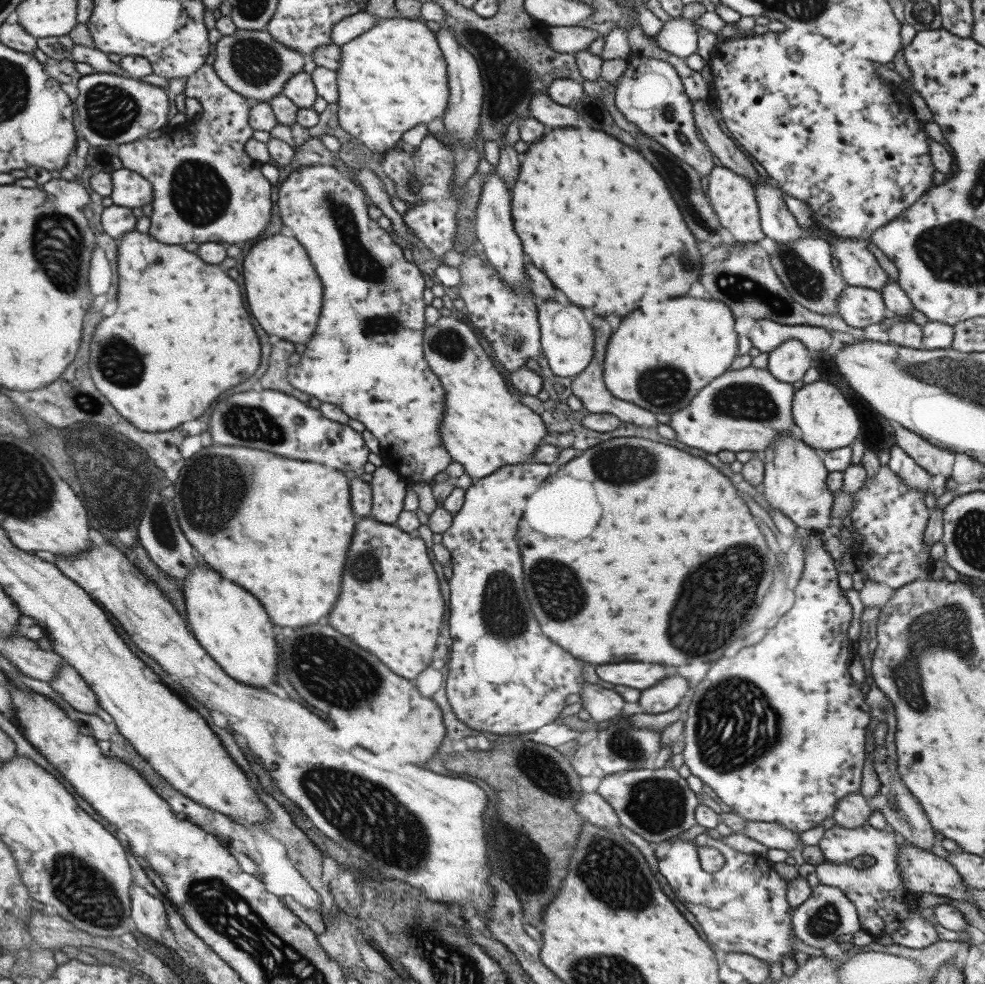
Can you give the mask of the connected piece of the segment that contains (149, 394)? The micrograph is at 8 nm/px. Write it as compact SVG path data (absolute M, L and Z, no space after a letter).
M132 230L124 236L120 236L117 244L117 280L120 278L120 292L118 292L118 310L104 318L100 328L94 334L94 342L90 346L90 376L96 385L96 388L110 401L110 404L116 408L116 411L126 418L133 426L139 430L149 433L162 433L178 429L188 420L196 420L202 416L226 390L246 382L250 376L260 367L260 342L254 332L254 326L250 322L250 314L244 306L244 296L240 286L218 266L204 264L204 261L195 253L189 252L182 245L166 244L158 242L149 233L142 233Z

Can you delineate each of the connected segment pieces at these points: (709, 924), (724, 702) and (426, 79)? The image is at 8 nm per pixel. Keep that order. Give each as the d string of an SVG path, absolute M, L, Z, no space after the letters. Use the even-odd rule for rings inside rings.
M714 833L700 834L693 842L676 840L663 841L654 853L658 859L659 871L671 886L676 897L690 911L698 924L702 926L706 938L724 952L752 954L769 965L784 962L784 956L793 955L794 929L792 929L792 914L790 904L787 902L788 881L782 878L774 869L773 863L764 857L752 853L738 852L730 848L723 840L719 840ZM698 847L712 847L720 851L725 863L720 870L710 873L704 871L698 858Z
M812 530L808 546L804 548L805 570L798 585L794 589L795 600L792 608L788 610L780 622L764 636L762 642L742 648L736 656L724 656L720 658L710 672L704 676L704 680L694 688L692 700L687 710L688 718L684 722L683 737L685 738L683 756L684 764L688 766L692 775L697 776L709 786L720 800L733 809L733 813L739 815L744 821L780 823L787 830L798 834L822 825L826 818L833 817L838 802L850 794L861 793L864 760L870 748L867 743L868 728L872 722L870 706L866 704L866 698L860 688L854 688L854 680L848 672L848 667L856 653L856 642L848 637L848 628L852 620L852 606L846 599L846 594L838 585L838 568L834 564L830 553L824 547L824 539L827 533L822 530Z
M404 17L377 18L368 31L340 46L340 55L340 68L335 71L339 93L339 125L369 149L385 153L401 140L406 130L446 116L451 97L448 65L436 35L424 23Z

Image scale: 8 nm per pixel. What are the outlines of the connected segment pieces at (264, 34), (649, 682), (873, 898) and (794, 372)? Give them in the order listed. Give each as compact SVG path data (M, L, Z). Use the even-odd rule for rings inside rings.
M236 29L230 36L222 36L214 44L216 58L212 65L216 74L234 93L254 102L268 103L272 98L283 94L285 84L298 72L302 72L306 62L305 55L292 50L265 30Z
M634 662L634 664L608 664L608 666L596 666L596 673L604 682L610 684L620 684L638 690L646 690L660 680L668 678L674 674L674 670L660 666L660 664L644 664L644 662Z
M835 824L825 830L822 841L817 845L822 849L824 862L817 864L816 876L823 885L835 886L855 905L862 930L875 939L892 938L893 944L906 948L926 948L938 941L938 932L920 910L919 895L908 889L902 881L898 869L899 842L889 829L877 830L869 824L860 828L842 828ZM898 930L904 930L900 934Z
M790 340L786 343L776 346L773 352L769 354L767 370L778 380L793 383L804 377L805 373L810 367L812 360L808 360L808 350L804 344L798 340Z

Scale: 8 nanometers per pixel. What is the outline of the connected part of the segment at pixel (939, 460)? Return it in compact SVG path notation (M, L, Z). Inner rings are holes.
M896 426L894 430L896 430L896 444L924 470L927 470L932 476L942 474L946 479L952 478L954 453L934 446L902 426Z

